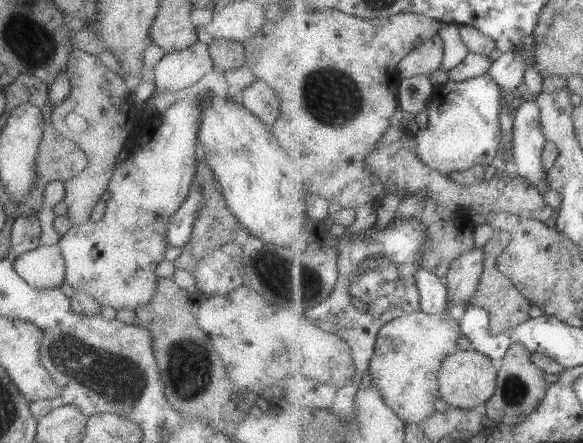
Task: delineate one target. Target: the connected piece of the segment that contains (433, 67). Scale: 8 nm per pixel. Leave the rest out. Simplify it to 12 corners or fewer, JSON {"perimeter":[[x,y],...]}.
{"perimeter":[[438,34],[400,60],[404,79],[440,69],[444,43]]}

